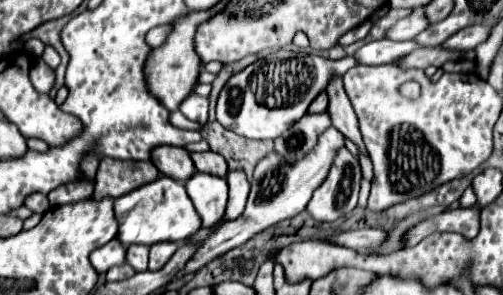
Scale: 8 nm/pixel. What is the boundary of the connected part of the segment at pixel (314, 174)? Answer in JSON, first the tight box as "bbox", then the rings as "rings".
{"bbox":[176,127,344,279],"rings":[[[330,127],[328,131],[324,131],[320,135],[318,145],[308,155],[304,155],[298,163],[286,163],[286,161],[282,161],[282,157],[278,153],[268,153],[266,157],[262,157],[258,161],[258,165],[254,169],[254,177],[250,181],[250,195],[248,195],[244,213],[238,219],[224,223],[216,231],[200,229],[194,237],[190,237],[188,241],[200,241],[202,245],[194,253],[190,263],[186,263],[186,267],[176,275],[176,279],[184,277],[186,273],[198,271],[206,263],[210,263],[210,259],[216,259],[218,255],[224,255],[226,251],[246,243],[246,239],[250,239],[250,235],[256,235],[258,231],[264,231],[266,227],[272,227],[274,223],[278,223],[282,219],[290,219],[296,213],[304,211],[314,189],[318,189],[322,185],[322,179],[326,179],[326,175],[330,171],[330,163],[334,159],[334,151],[342,145],[344,145],[342,133],[334,127]]]}

